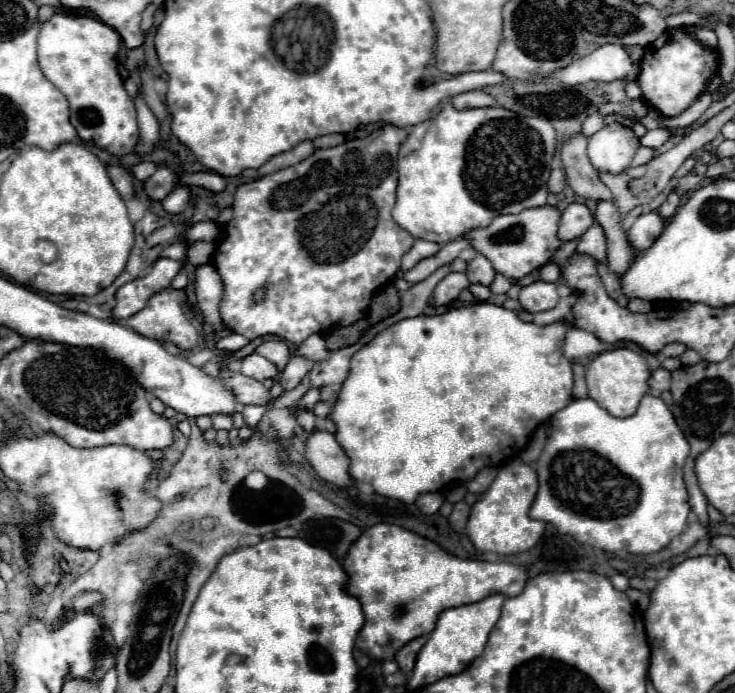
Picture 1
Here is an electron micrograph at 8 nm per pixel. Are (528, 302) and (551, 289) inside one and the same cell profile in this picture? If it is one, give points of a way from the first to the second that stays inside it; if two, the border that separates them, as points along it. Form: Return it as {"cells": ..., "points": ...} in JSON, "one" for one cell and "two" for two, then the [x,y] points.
{"cells":"one","points":[[525,297]]}

